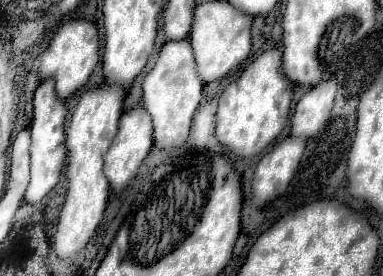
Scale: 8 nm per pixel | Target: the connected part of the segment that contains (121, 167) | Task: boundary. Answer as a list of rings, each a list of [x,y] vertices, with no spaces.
[[[137,106],[133,110],[127,110],[121,116],[119,132],[113,138],[113,144],[109,146],[109,152],[105,154],[105,168],[107,168],[105,176],[107,176],[113,192],[121,192],[135,178],[135,174],[137,174],[141,162],[145,160],[145,156],[149,154],[151,146],[153,146],[153,126],[151,126],[149,114],[141,106]]]

